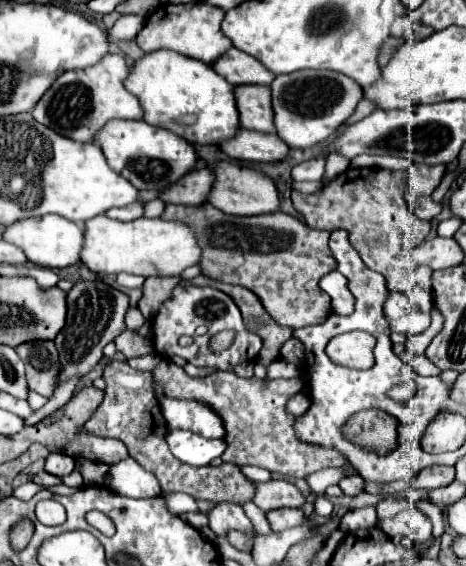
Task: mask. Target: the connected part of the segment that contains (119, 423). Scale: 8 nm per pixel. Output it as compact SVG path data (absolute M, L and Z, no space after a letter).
M112 361L104 369L104 379L106 379L106 391L104 391L106 399L102 401L100 409L92 415L92 419L86 423L88 433L100 437L116 437L124 441L130 457L134 457L146 471L158 477L162 491L182 491L192 495L194 499L206 499L212 503L230 501L236 505L244 505L254 499L256 483L250 481L236 465L222 463L220 467L210 467L210 465L192 467L172 457L164 441L166 421L160 411L160 403L154 397L152 373L136 371L126 361Z

